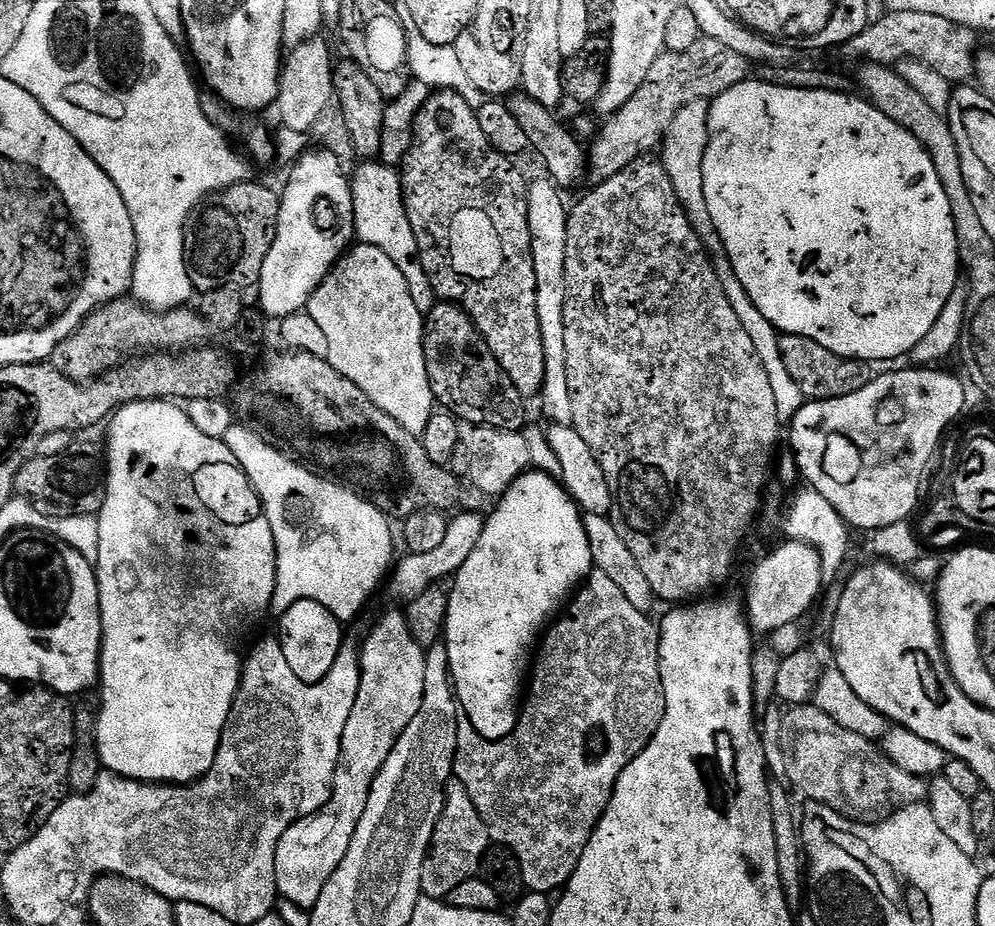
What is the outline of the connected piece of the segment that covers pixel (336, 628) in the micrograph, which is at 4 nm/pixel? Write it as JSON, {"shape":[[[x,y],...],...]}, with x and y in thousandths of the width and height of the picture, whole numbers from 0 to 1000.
{"shape":[[[315,648],[299,650],[284,662],[282,670],[285,671],[281,674],[279,690],[287,706],[287,715],[291,715],[294,731],[306,741],[323,739],[336,724],[347,699],[343,671],[339,670],[335,661],[328,659],[328,654]]]}

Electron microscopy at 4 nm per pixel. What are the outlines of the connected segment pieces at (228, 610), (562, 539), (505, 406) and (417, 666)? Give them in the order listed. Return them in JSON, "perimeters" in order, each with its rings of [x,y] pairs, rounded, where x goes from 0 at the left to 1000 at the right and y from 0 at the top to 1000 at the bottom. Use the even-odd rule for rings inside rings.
{"perimeters":[[[[143,432],[143,433],[141,433],[141,435],[139,435],[139,436],[127,436],[127,437],[125,437],[125,440],[124,440],[124,441],[122,441],[122,442],[120,442],[120,444],[118,444],[118,445],[117,445],[117,446],[116,446],[116,448],[114,448],[114,449],[113,449],[113,450],[112,450],[112,454],[111,454],[111,459],[112,459],[112,458],[113,458],[113,472],[111,472],[111,473],[110,473],[110,475],[109,475],[109,497],[108,497],[108,496],[107,496],[107,510],[108,510],[108,514],[107,514],[107,517],[108,517],[108,519],[109,519],[109,536],[108,536],[108,538],[106,538],[106,540],[105,540],[105,550],[104,550],[104,551],[103,551],[103,552],[101,552],[101,556],[99,556],[99,558],[98,558],[98,560],[99,560],[99,564],[101,564],[101,590],[99,590],[99,598],[101,598],[101,604],[99,604],[99,605],[97,605],[97,606],[95,606],[95,609],[94,609],[94,612],[95,612],[95,614],[96,614],[96,626],[97,626],[97,627],[98,627],[98,630],[101,630],[101,662],[102,662],[102,665],[103,665],[103,667],[104,667],[104,672],[105,672],[105,699],[104,699],[104,701],[103,701],[103,743],[104,743],[104,739],[105,739],[105,761],[103,761],[103,762],[102,762],[102,765],[101,765],[101,783],[98,783],[98,784],[97,784],[97,786],[94,786],[94,794],[95,794],[95,796],[96,796],[96,810],[97,810],[97,812],[99,812],[99,813],[101,813],[101,823],[102,823],[102,826],[104,826],[104,828],[105,828],[105,829],[106,829],[106,830],[108,830],[108,833],[109,833],[109,834],[110,834],[110,835],[113,835],[113,836],[116,836],[116,837],[119,837],[119,838],[125,838],[125,839],[126,839],[126,840],[128,840],[128,842],[143,842],[143,843],[146,843],[146,844],[152,844],[152,846],[154,846],[154,847],[192,847],[192,846],[193,846],[193,843],[195,843],[195,842],[200,842],[200,841],[202,841],[202,840],[204,840],[204,838],[205,838],[205,837],[207,837],[207,836],[208,836],[208,835],[209,835],[209,833],[210,833],[210,832],[212,832],[212,830],[213,830],[213,828],[214,828],[214,827],[215,827],[215,823],[216,823],[216,822],[217,822],[217,815],[218,815],[218,814],[219,814],[219,810],[220,810],[220,809],[221,809],[221,798],[222,798],[222,797],[224,797],[224,795],[225,795],[225,788],[226,788],[226,786],[228,786],[228,785],[229,785],[229,778],[230,778],[230,776],[231,776],[231,774],[232,774],[232,773],[233,773],[233,763],[234,763],[234,762],[235,762],[235,761],[237,761],[237,751],[238,751],[238,749],[239,749],[239,747],[240,747],[240,745],[241,745],[241,730],[242,730],[242,727],[243,727],[243,706],[242,706],[242,711],[241,711],[241,704],[240,704],[240,702],[239,702],[239,701],[237,701],[237,686],[239,686],[239,685],[240,685],[240,683],[241,683],[241,681],[243,681],[243,680],[244,680],[244,678],[245,678],[245,677],[247,677],[247,676],[248,676],[248,674],[253,674],[253,673],[255,673],[255,672],[256,672],[256,670],[257,670],[257,668],[259,668],[259,667],[260,667],[260,665],[265,665],[265,664],[267,664],[267,663],[268,663],[268,664],[270,664],[270,662],[272,662],[272,661],[273,661],[273,647],[274,647],[274,646],[275,646],[275,641],[276,641],[276,640],[277,640],[277,591],[276,591],[276,590],[275,590],[275,572],[271,572],[271,564],[270,564],[270,563],[269,563],[269,556],[268,556],[268,555],[267,555],[267,554],[265,554],[265,546],[264,546],[264,544],[262,544],[262,543],[261,543],[261,535],[259,535],[259,533],[258,533],[258,531],[257,531],[257,529],[256,529],[256,527],[254,527],[254,526],[253,526],[253,522],[252,522],[252,521],[250,521],[250,519],[249,519],[249,513],[247,513],[247,512],[246,512],[246,511],[245,511],[245,505],[244,505],[244,503],[242,503],[242,501],[241,501],[241,500],[240,500],[240,499],[239,499],[239,495],[235,495],[235,490],[234,490],[234,489],[233,489],[233,487],[232,487],[232,486],[231,486],[231,482],[230,482],[230,481],[229,481],[229,479],[226,479],[226,478],[225,478],[225,476],[224,476],[224,475],[216,475],[216,474],[215,474],[215,473],[207,473],[207,469],[203,469],[203,464],[199,464],[199,460],[197,460],[197,459],[196,459],[196,458],[195,458],[195,456],[194,456],[194,455],[193,455],[193,452],[192,452],[192,451],[190,451],[190,450],[189,450],[189,447],[188,447],[188,444],[186,444],[186,442],[185,442],[185,441],[184,441],[184,440],[182,440],[182,437],[181,437],[181,436],[180,436],[180,435],[177,435],[177,434],[170,434],[170,433],[168,433],[168,432]]],[[[532,508],[528,510],[522,518],[519,518],[512,531],[508,531],[506,536],[502,537],[499,544],[503,545],[499,546],[498,554],[496,554],[494,558],[492,556],[489,558],[484,581],[480,585],[476,598],[472,598],[470,606],[468,606],[468,608],[462,612],[462,617],[458,619],[456,623],[456,630],[458,630],[458,632],[453,632],[450,646],[450,671],[446,677],[445,690],[448,692],[448,695],[450,691],[448,707],[450,710],[450,724],[454,728],[456,751],[460,757],[460,763],[463,770],[470,773],[472,780],[476,784],[476,788],[480,788],[480,793],[488,796],[490,799],[506,799],[509,793],[516,789],[519,782],[519,772],[522,772],[525,767],[522,759],[519,761],[519,755],[523,752],[523,742],[525,742],[526,739],[528,742],[529,739],[529,730],[527,734],[527,725],[529,725],[530,721],[532,725],[533,714],[537,708],[537,701],[540,699],[549,675],[572,651],[576,640],[590,627],[591,623],[594,622],[597,617],[595,591],[591,584],[591,575],[587,570],[587,557],[585,556],[583,545],[571,535],[570,527],[567,526],[566,522],[564,522],[558,513],[556,513],[557,515],[550,514],[547,510],[539,509],[540,508]]],[[[457,326],[439,327],[428,350],[426,381],[430,388],[430,407],[439,437],[453,445],[459,454],[483,462],[527,467],[529,430],[513,413],[509,400],[496,387],[488,365],[478,354],[469,337]]],[[[405,664],[394,665],[370,691],[362,710],[362,744],[356,758],[356,767],[352,771],[352,780],[348,780],[348,788],[344,793],[344,810],[342,826],[338,833],[338,841],[334,843],[334,856],[326,869],[315,881],[304,883],[283,901],[283,909],[279,909],[279,918],[275,927],[275,944],[277,945],[277,962],[293,976],[306,983],[313,983],[320,974],[324,961],[328,961],[328,952],[332,952],[332,944],[344,935],[344,927],[352,918],[352,909],[360,896],[360,888],[364,888],[364,879],[368,879],[368,866],[374,856],[376,840],[384,832],[388,819],[396,810],[400,797],[416,780],[420,767],[426,757],[428,745],[428,719],[431,710],[428,702],[418,692]]]]}

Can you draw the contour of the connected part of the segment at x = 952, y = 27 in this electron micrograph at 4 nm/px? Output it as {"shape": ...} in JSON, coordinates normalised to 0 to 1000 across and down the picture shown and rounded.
{"shape":[[[927,11],[889,12],[887,16],[885,22],[877,21],[864,39],[850,45],[846,56],[859,67],[873,69],[905,71],[908,65],[926,65],[947,85],[954,86],[957,93],[965,93],[978,85],[983,64],[982,31],[955,24],[955,19],[943,19],[943,15],[927,15]]]}

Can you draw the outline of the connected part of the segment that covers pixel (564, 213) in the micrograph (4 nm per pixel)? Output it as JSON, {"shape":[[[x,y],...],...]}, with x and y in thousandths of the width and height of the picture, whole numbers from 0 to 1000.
{"shape":[[[554,193],[535,194],[531,205],[531,239],[535,254],[535,282],[539,293],[539,316],[541,317],[541,339],[547,366],[549,400],[552,407],[566,407],[570,391],[569,356],[567,355],[567,332],[571,325],[569,300],[569,248],[572,226],[567,226],[564,204]]]}

